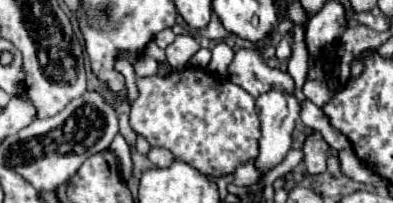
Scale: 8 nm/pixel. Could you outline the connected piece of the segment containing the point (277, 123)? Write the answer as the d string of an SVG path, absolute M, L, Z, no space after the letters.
M270 90L270 92L256 98L256 112L258 112L258 118L260 118L262 136L260 136L260 142L258 142L260 152L254 160L254 164L256 164L256 170L264 176L274 166L278 166L284 160L286 152L290 150L292 130L294 130L298 116L300 116L300 102L296 100L296 96L290 96L286 92L278 92L278 90Z

